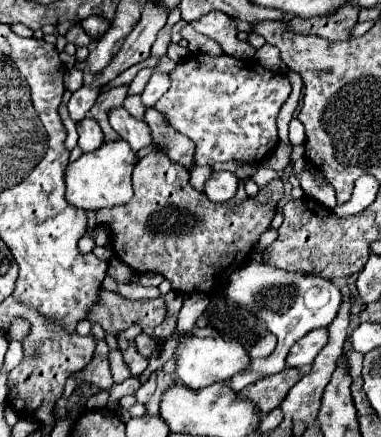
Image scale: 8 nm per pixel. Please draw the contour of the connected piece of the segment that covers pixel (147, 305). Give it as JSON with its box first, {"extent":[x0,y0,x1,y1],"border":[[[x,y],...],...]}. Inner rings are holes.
{"extent":[90,289,166,337],"border":[[[102,289],[100,301],[92,309],[90,321],[102,323],[106,333],[118,335],[120,331],[132,327],[132,323],[142,327],[142,333],[152,337],[154,327],[160,325],[166,317],[166,303],[164,299],[126,299],[112,291]]]}

